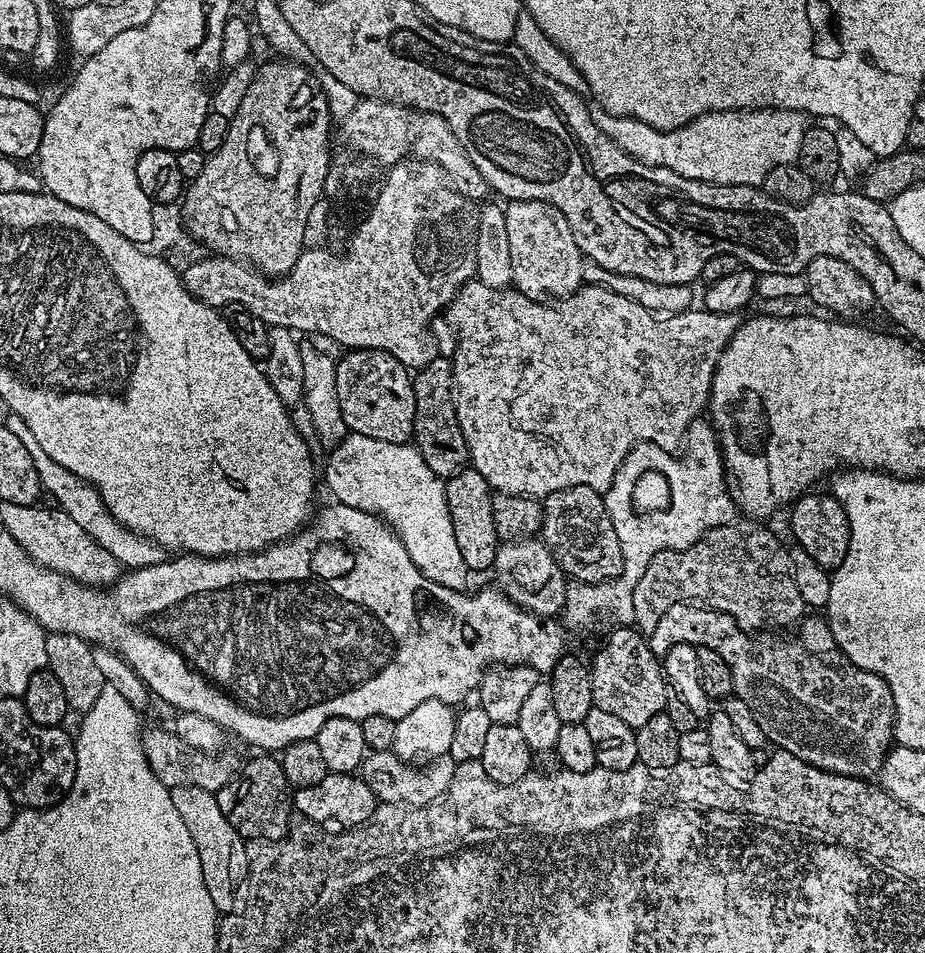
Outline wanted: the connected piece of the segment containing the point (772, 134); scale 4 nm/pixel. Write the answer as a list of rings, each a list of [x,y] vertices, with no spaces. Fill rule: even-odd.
[[[592,108],[592,117],[626,154],[655,168],[674,170],[682,178],[711,184],[763,185],[766,174],[779,164],[795,164],[802,150],[802,138],[810,127],[810,117],[798,110],[753,108],[742,112],[707,112],[695,116],[686,126],[663,132],[646,126],[632,116],[615,116],[604,108]]]

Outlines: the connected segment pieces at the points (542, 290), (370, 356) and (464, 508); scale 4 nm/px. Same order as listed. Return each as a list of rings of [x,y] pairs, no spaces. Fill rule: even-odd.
[[[513,200],[504,208],[506,218],[506,238],[510,238],[510,270],[512,284],[516,291],[532,300],[541,302],[549,298],[572,296],[584,284],[586,257],[580,253],[578,242],[570,230],[570,222],[554,206],[537,200]]]
[[[357,348],[355,350],[345,351],[336,360],[336,381],[338,382],[338,406],[342,406],[342,418],[346,422],[349,432],[366,434],[366,438],[378,438],[378,442],[390,442],[391,444],[407,444],[412,440],[414,410],[416,409],[414,390],[412,389],[412,376],[410,375],[409,369],[404,368],[402,362],[398,362],[398,358],[394,358],[382,350],[374,350],[373,348]]]
[[[465,466],[458,474],[447,477],[444,480],[444,489],[450,522],[454,522],[454,542],[459,563],[463,567],[465,564],[472,572],[484,572],[487,568],[489,571],[496,563],[496,551],[502,543],[494,530],[494,489],[471,466]]]

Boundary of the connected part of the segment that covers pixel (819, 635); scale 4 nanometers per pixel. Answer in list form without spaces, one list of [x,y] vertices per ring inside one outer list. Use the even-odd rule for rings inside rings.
[[[675,604],[658,618],[658,626],[648,636],[648,645],[655,656],[663,657],[678,638],[681,644],[695,644],[718,650],[732,675],[732,690],[750,706],[752,716],[762,726],[769,745],[781,752],[794,754],[810,766],[818,766],[839,776],[872,778],[880,771],[884,757],[894,740],[894,713],[896,707],[890,694],[890,686],[878,674],[854,666],[842,654],[828,629],[827,619],[805,619],[799,625],[798,636],[767,644],[755,635],[739,628],[732,616],[715,612],[699,604]]]

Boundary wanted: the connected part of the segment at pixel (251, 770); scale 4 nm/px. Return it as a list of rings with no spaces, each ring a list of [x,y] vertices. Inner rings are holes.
[[[256,754],[253,760],[246,761],[244,769],[241,772],[239,769],[233,775],[232,781],[222,786],[216,793],[216,801],[218,806],[222,806],[222,814],[230,818],[230,826],[240,829],[240,832],[248,833],[248,836],[280,836],[281,832],[288,832],[294,820],[294,796],[279,759],[272,754]]]

